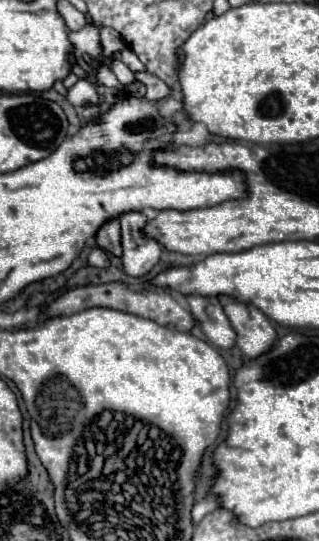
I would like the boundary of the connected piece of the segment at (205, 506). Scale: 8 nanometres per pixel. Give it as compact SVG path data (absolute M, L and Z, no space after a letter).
M207 497L207 499L199 501L199 503L193 507L193 511L191 511L191 519L193 519L193 523L197 525L207 513L211 513L211 511L215 511L215 509L217 509L217 501L215 501L215 497Z

